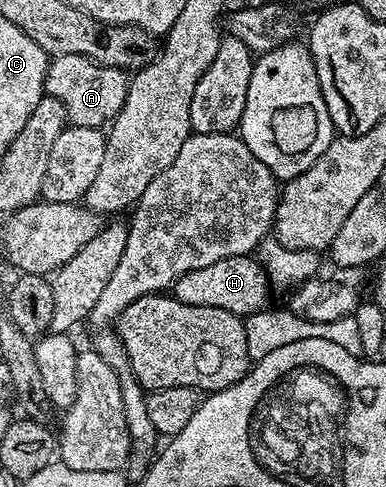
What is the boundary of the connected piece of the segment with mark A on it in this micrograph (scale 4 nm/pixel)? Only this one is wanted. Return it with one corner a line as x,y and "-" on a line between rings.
57,54
49,61
44,89
47,97
63,104
65,119
71,125
104,128
126,104
129,81
129,75
118,68
100,66
86,56

